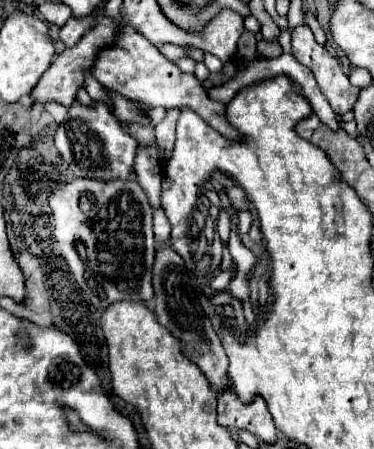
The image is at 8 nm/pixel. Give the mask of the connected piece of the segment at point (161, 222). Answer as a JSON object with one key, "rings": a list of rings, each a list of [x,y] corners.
{"rings":[[[161,209],[153,211],[153,233],[155,233],[155,243],[169,243],[171,227],[169,227],[169,221]]]}

